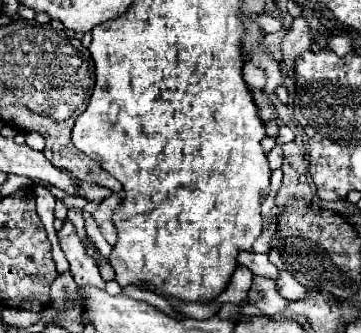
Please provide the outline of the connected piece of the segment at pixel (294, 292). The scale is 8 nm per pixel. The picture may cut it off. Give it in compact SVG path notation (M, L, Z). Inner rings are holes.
M279 271L279 279L275 283L285 299L301 299L301 295L305 295L305 287L297 283L289 271Z

